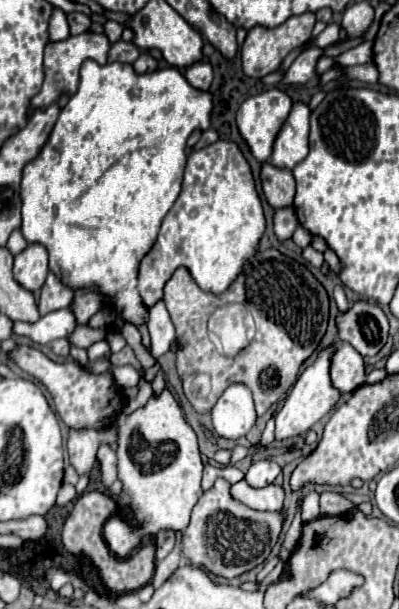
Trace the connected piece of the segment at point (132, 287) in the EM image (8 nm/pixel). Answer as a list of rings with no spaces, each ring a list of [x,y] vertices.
[[[86,60],[82,64],[80,70],[80,86],[76,90],[76,94],[70,96],[68,104],[62,108],[48,142],[42,146],[40,154],[30,160],[24,166],[22,172],[22,184],[20,184],[20,200],[22,200],[22,234],[28,242],[38,242],[42,244],[48,254],[50,254],[50,270],[70,288],[86,288],[96,284],[100,288],[102,294],[108,294],[114,302],[114,308],[122,310],[122,318],[126,322],[132,324],[142,324],[148,320],[148,308],[142,304],[138,290],[136,290],[136,274],[138,274],[138,264],[140,260],[148,254],[148,250],[152,248],[160,224],[164,220],[164,216],[168,214],[168,210],[172,208],[172,204],[176,202],[176,198],[180,196],[182,190],[182,174],[184,174],[184,164],[186,164],[186,140],[194,130],[208,130],[210,126],[210,118],[212,118],[212,110],[214,110],[214,98],[208,90],[198,90],[194,86],[188,84],[188,80],[184,78],[184,74],[178,68],[160,68],[154,72],[146,72],[146,74],[138,74],[132,64],[122,64],[122,62],[110,62],[100,66],[94,60]]]

